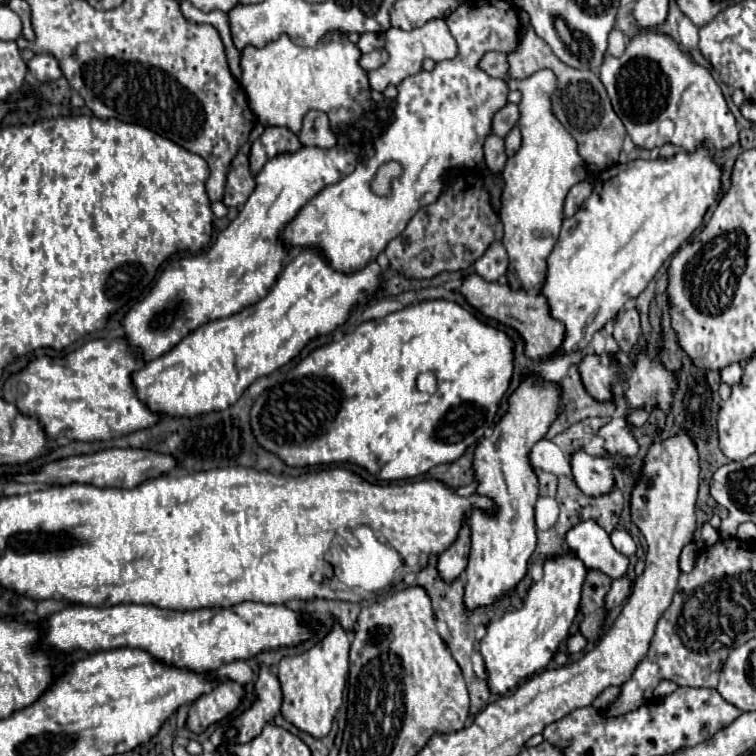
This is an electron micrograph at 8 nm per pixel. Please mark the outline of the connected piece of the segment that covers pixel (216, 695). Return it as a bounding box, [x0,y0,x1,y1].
[187,680,245,734]

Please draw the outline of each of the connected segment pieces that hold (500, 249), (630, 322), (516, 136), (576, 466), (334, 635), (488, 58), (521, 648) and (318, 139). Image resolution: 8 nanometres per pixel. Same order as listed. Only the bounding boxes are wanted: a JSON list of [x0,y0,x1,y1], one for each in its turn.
[[475,242,509,280],[613,308,641,354],[505,128,521,156],[571,450,625,496],[279,626,349,738],[479,52,509,82],[481,556,587,694],[299,110,337,148]]

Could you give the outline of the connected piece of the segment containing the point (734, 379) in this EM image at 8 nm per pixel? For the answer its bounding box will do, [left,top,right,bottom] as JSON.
[721,364,743,386]

